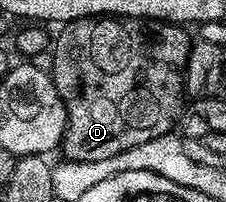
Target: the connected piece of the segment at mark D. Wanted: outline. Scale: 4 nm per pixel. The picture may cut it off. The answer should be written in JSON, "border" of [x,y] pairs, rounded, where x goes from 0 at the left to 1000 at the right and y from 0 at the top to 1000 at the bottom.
{"border":[[[407,79],[398,89],[332,89],[274,134],[279,149],[235,208],[226,267],[221,376],[296,545],[296,629],[279,658],[270,762],[301,802],[358,792],[473,792],[482,772],[518,772],[571,733],[606,733],[606,713],[642,713],[642,693],[695,693],[712,673],[761,658],[796,599],[819,540],[819,371],[827,361],[827,287],[845,267],[854,188],[827,173],[832,134],[788,109],[690,99],[681,89],[549,89],[540,79]]]}

